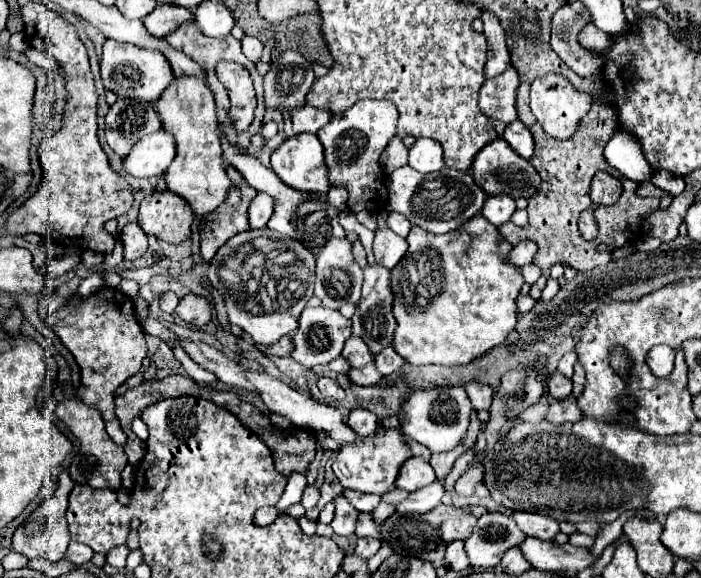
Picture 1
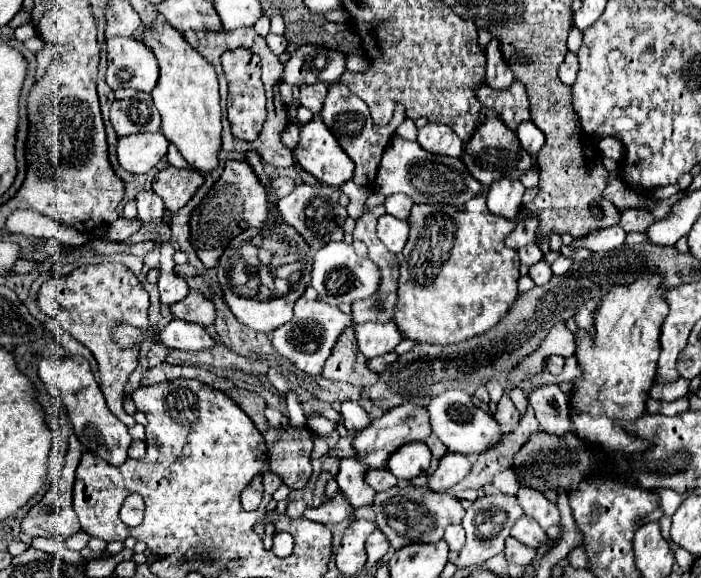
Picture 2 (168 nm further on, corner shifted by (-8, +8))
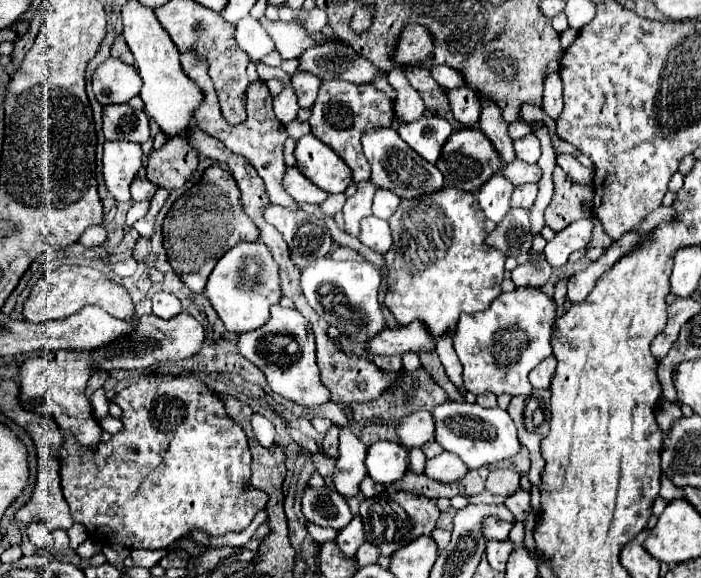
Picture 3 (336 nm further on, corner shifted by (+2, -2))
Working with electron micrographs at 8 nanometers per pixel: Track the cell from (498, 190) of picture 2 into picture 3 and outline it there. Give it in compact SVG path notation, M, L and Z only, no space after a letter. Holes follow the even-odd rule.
M494 174L480 190L478 190L478 202L484 210L484 214L492 222L500 222L506 212L510 210L510 196L512 196L512 182L504 174Z

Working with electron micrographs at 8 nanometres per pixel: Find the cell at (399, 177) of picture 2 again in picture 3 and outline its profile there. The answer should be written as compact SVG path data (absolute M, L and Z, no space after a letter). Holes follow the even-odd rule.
M374 126L366 128L362 132L362 152L368 158L368 164L372 168L372 180L378 188L390 188L400 198L416 198L422 194L428 194L432 190L438 190L444 186L444 178L440 170L422 160L416 152L410 152L410 146L398 136L398 132L392 126Z

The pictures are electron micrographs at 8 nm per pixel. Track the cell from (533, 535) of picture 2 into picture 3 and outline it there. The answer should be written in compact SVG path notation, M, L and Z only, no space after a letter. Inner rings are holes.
M486 516L486 520L482 520L482 534L488 540L506 540L510 528L512 528L510 522L502 522L494 516Z

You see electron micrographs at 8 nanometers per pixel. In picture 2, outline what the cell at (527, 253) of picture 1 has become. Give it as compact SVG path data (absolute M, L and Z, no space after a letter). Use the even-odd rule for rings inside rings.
M528 218L524 222L518 222L516 230L506 238L506 246L518 250L518 248L522 248L526 244L532 244L536 228L538 228L538 220L536 218Z

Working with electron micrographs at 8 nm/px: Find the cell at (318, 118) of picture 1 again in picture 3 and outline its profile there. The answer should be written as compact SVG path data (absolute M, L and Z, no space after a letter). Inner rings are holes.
M296 72L292 76L292 84L296 88L300 108L312 108L316 94L318 94L318 88L320 88L320 82L322 80L318 76L314 76L312 72Z

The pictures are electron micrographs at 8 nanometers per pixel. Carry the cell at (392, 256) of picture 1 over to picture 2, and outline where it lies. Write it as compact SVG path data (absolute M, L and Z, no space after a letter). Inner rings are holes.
M384 214L378 218L378 238L392 254L400 254L404 250L408 242L408 234L410 234L408 222L398 220L390 214Z

